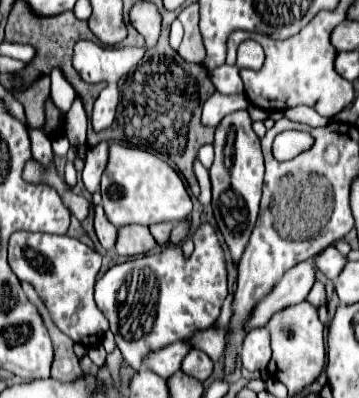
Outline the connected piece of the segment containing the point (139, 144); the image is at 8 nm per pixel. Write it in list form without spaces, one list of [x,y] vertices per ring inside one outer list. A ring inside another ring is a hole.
[[[163,16],[161,42],[149,48],[143,60],[135,66],[131,74],[119,80],[121,102],[117,108],[117,118],[111,128],[103,132],[95,132],[91,126],[87,130],[87,144],[95,146],[101,140],[119,142],[125,146],[147,150],[163,160],[169,160],[173,166],[181,170],[193,196],[199,196],[199,184],[193,174],[193,162],[203,144],[213,142],[215,128],[201,126],[201,108],[205,100],[215,92],[215,86],[209,80],[209,72],[205,66],[185,62],[171,46],[169,46],[169,26],[171,16]]]

